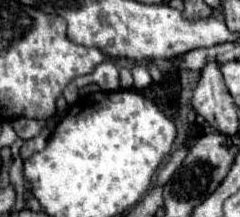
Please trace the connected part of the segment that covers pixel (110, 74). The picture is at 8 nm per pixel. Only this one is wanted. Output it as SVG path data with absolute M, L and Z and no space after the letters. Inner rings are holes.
M101 63L95 69L95 73L78 77L73 81L77 83L79 89L90 83L97 83L105 92L117 91L120 89L119 68L115 67L113 63Z

